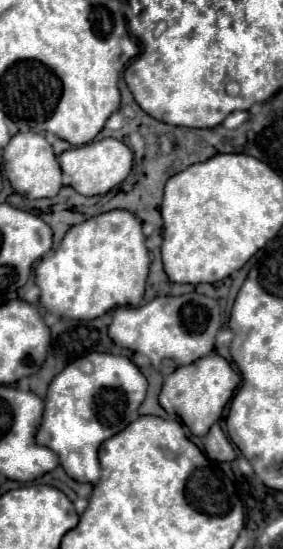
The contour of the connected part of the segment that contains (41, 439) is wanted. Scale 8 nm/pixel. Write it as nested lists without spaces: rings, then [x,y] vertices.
[[[90,353],[76,359],[58,373],[48,387],[44,419],[36,443],[52,449],[72,479],[80,483],[96,483],[100,479],[98,447],[140,417],[138,407],[144,401],[146,387],[148,383],[144,375],[128,357]]]

